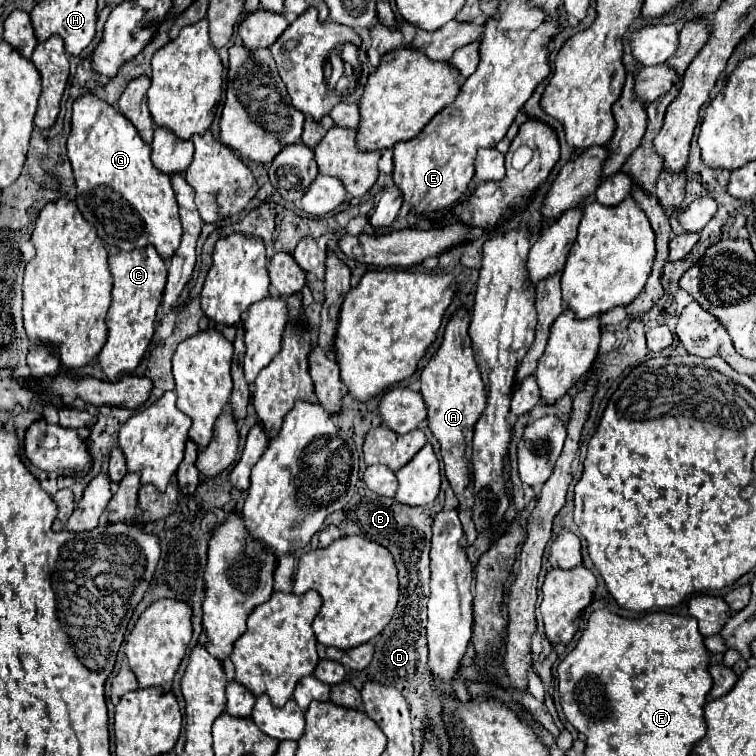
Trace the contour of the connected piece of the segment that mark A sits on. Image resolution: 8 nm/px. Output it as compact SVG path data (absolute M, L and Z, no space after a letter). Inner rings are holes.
M458 307L458 311L450 317L446 329L444 329L444 339L436 353L430 357L430 361L422 369L422 389L420 393L426 395L426 405L428 405L428 425L434 433L434 437L440 441L442 447L442 461L446 469L446 477L460 499L458 513L460 521L468 539L468 545L474 543L476 531L474 523L470 519L470 507L474 505L474 493L466 491L472 475L470 475L470 453L472 453L472 435L474 435L474 423L482 415L486 407L486 383L482 381L482 373L476 365L474 353L472 353L472 343L468 337L468 325L470 325L470 311L466 307Z

